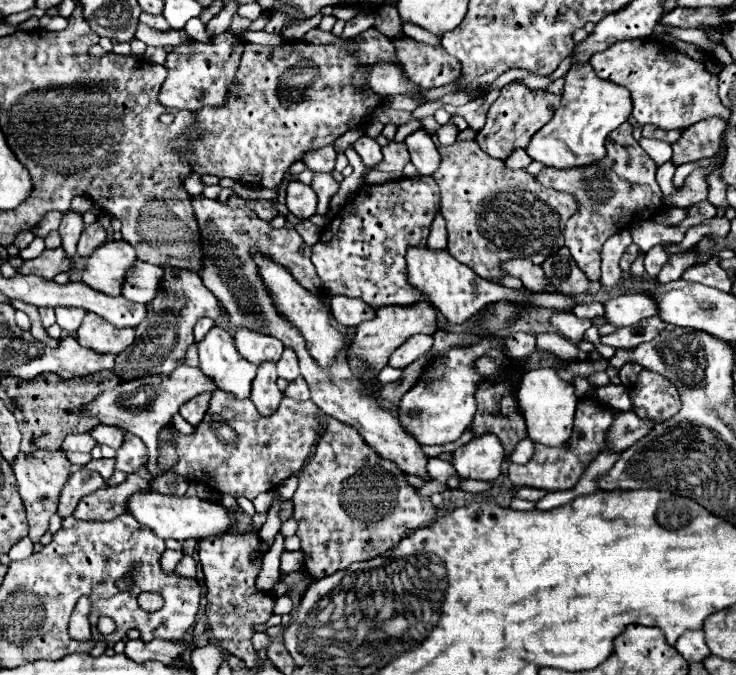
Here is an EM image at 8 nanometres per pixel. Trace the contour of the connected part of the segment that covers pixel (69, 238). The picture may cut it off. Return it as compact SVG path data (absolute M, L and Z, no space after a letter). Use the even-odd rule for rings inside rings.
M72 210L66 212L58 232L60 232L60 238L62 238L62 248L72 260L76 260L76 244L78 244L78 238L80 238L82 230L84 230L82 216L72 212Z

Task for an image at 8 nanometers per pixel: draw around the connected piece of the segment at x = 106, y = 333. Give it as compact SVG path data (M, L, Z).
M86 312L84 324L76 330L76 340L80 346L100 354L120 354L134 342L134 330L116 328L104 318Z

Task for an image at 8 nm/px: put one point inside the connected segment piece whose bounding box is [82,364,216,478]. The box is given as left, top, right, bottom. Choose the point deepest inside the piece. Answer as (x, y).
(143, 407)

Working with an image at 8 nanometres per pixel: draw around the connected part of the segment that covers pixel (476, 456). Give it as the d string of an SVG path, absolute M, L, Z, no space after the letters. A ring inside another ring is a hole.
M482 434L452 454L452 464L462 478L474 480L496 480L502 472L502 462L506 460L504 448L496 436Z

